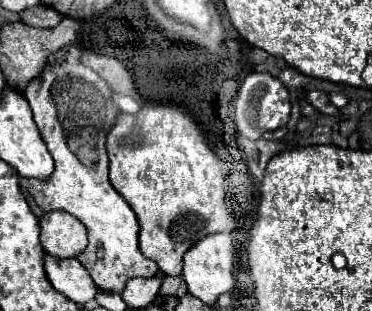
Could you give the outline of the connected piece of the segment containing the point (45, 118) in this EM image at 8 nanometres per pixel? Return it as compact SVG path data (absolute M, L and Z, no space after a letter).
M76 43L68 45L66 57L56 65L48 63L40 77L34 77L24 89L40 135L54 159L54 173L42 181L20 177L20 187L34 197L42 211L68 211L86 225L88 249L78 255L78 261L88 269L98 289L122 293L128 279L154 277L158 267L140 253L138 219L108 181L106 135L122 111L114 105L108 83L82 65L80 55L82 51Z

